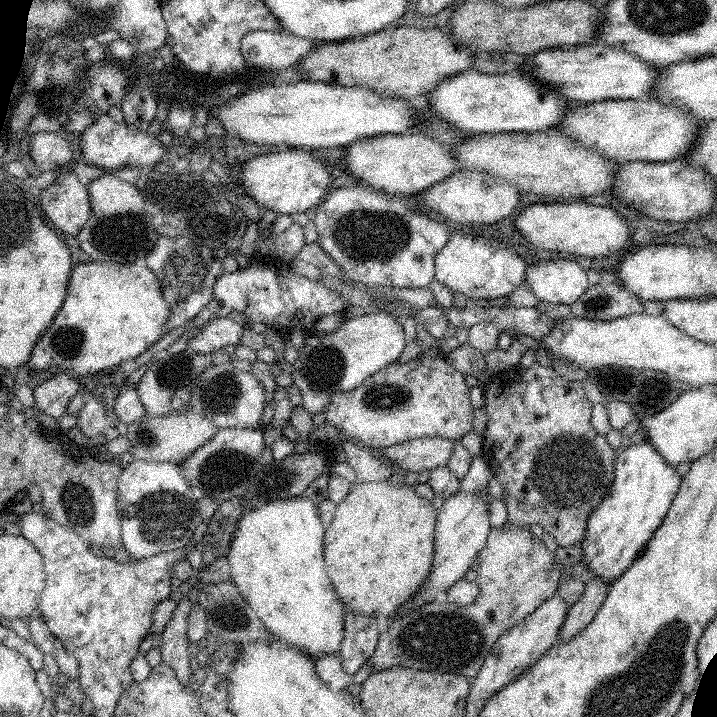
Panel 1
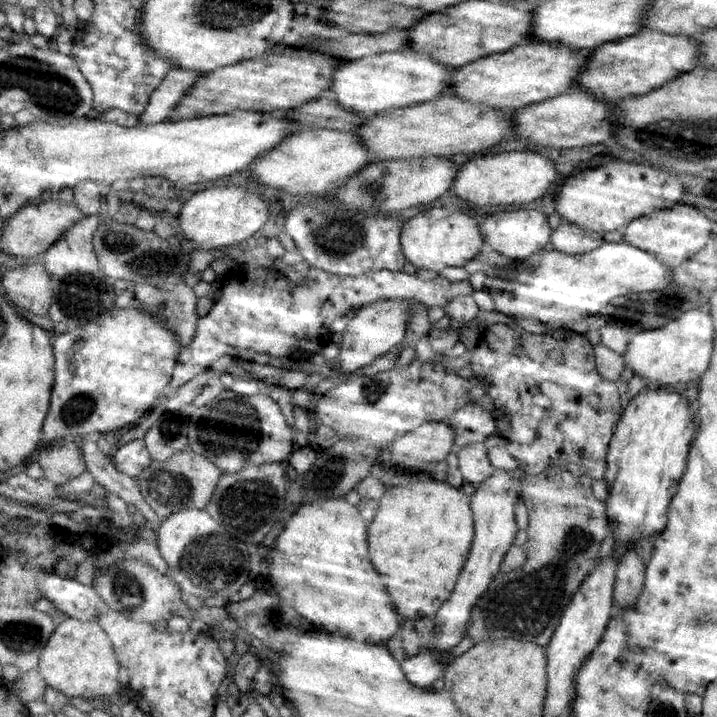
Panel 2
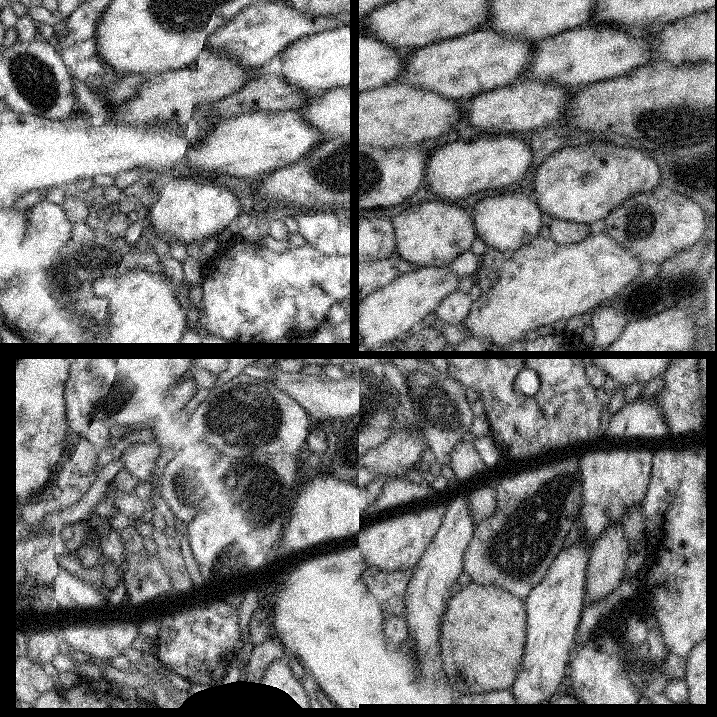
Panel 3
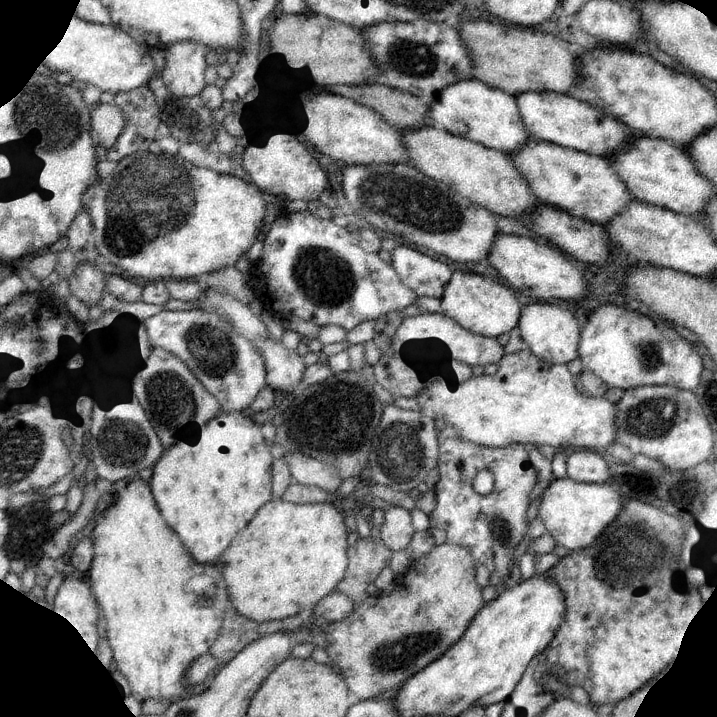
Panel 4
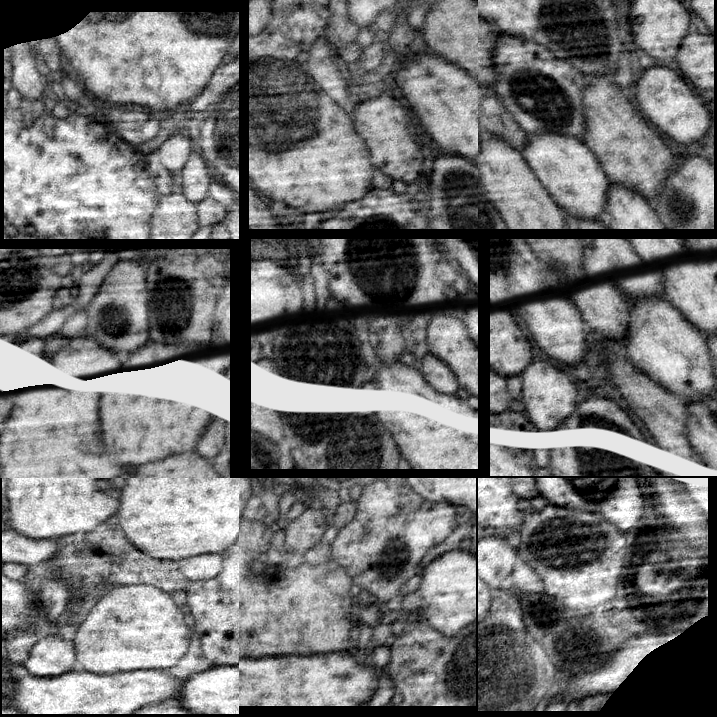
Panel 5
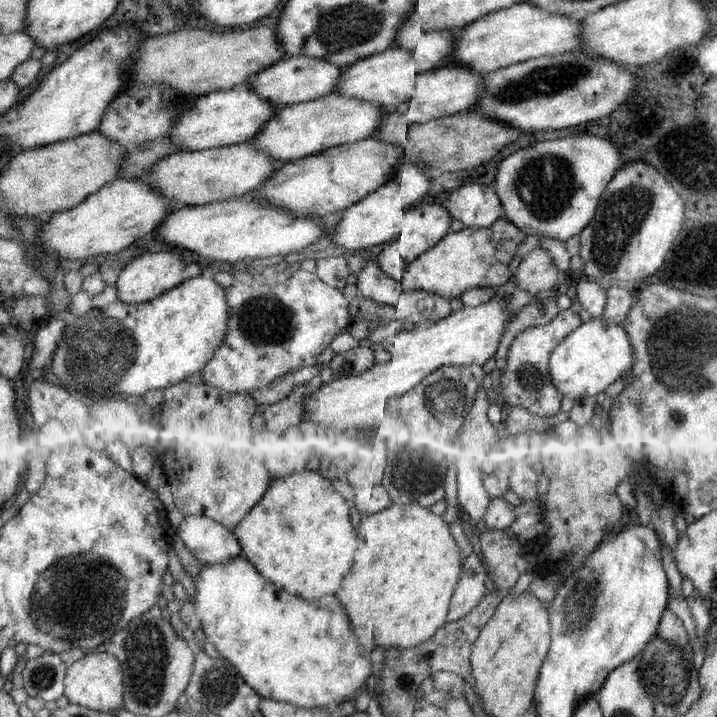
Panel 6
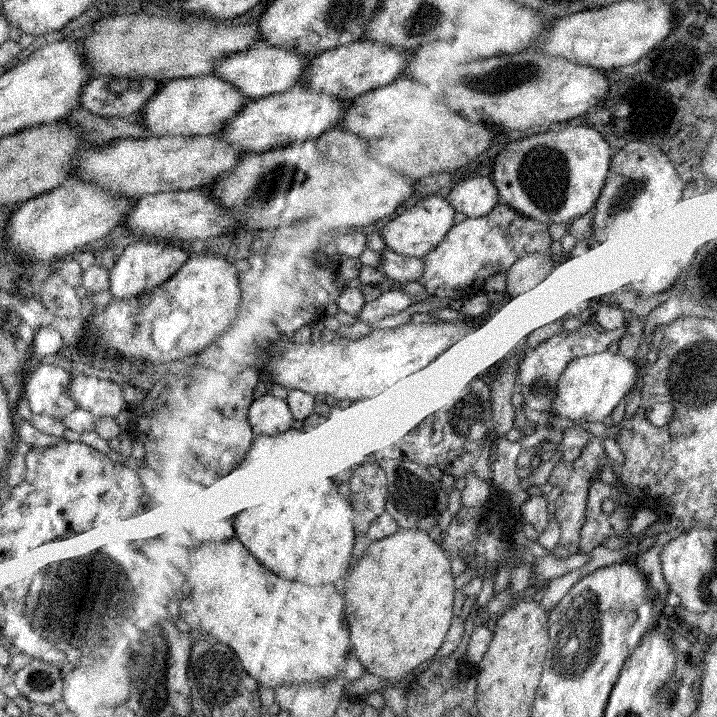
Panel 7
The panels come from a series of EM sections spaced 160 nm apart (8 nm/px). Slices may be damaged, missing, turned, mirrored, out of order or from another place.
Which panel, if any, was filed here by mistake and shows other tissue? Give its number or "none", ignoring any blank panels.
none

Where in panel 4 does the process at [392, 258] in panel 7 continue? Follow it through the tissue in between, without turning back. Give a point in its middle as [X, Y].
[425, 277]

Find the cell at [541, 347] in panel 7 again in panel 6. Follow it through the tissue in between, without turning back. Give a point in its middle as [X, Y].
[526, 381]

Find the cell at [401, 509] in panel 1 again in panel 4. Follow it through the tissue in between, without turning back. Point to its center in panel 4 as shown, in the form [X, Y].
[289, 558]

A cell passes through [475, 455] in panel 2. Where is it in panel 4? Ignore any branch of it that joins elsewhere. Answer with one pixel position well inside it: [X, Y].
[397, 531]

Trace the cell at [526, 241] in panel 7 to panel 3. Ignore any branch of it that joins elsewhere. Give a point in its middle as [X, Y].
[387, 314]

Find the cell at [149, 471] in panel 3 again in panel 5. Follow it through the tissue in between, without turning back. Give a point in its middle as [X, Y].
[174, 154]

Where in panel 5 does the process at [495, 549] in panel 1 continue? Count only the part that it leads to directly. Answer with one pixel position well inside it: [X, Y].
[236, 623]

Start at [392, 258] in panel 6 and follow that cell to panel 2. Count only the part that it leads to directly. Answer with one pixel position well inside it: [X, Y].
[435, 239]

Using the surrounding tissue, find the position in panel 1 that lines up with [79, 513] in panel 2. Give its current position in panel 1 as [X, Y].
[49, 436]

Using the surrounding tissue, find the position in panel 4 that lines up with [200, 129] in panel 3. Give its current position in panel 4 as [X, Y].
[350, 106]

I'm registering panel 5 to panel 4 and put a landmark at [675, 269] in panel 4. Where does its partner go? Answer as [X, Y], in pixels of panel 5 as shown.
[689, 410]

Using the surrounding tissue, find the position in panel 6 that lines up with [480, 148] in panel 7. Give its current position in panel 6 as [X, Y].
[476, 155]

